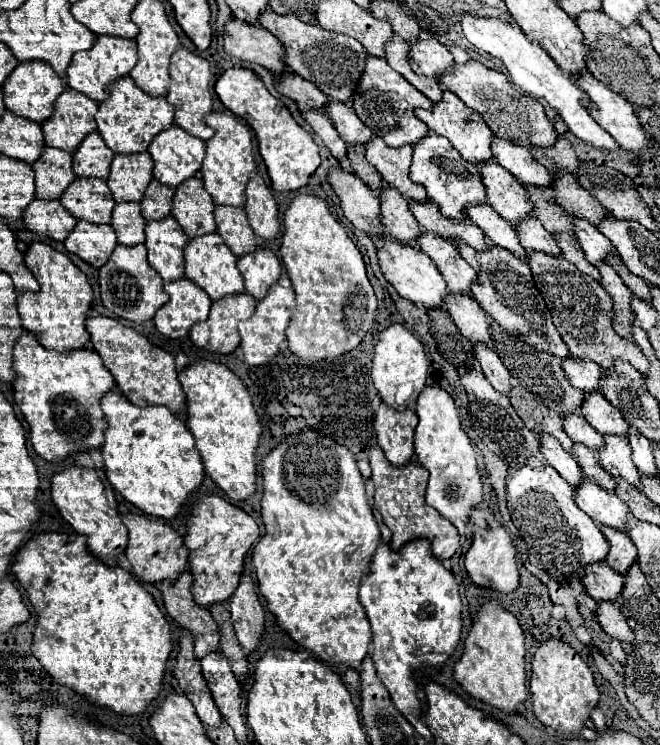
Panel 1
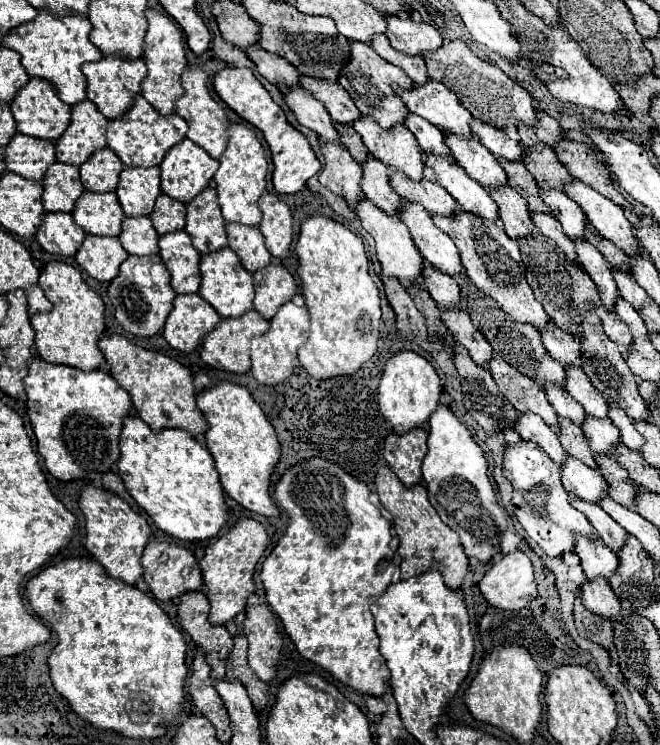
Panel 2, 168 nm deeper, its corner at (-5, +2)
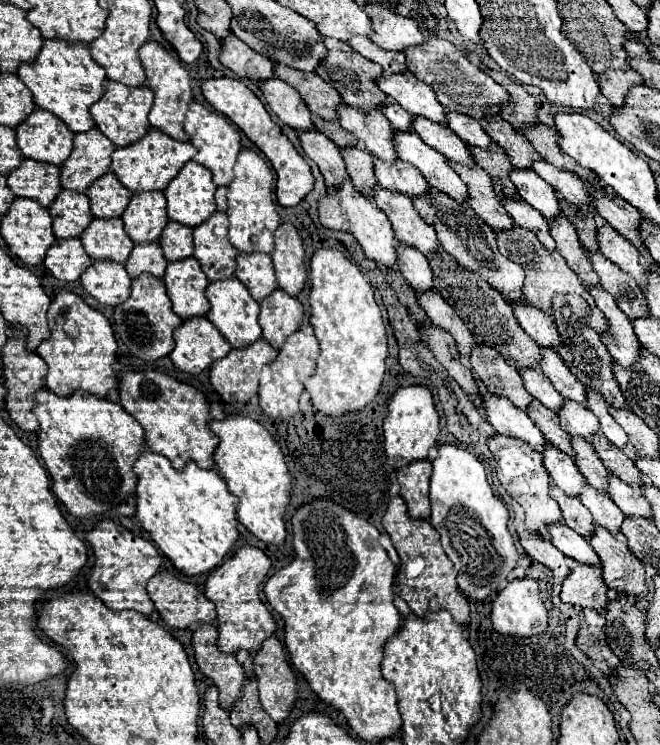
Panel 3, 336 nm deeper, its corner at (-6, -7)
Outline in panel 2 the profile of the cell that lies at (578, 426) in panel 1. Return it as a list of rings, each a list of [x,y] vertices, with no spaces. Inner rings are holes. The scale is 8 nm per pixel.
[[[553,384],[547,386],[545,390],[547,390],[547,398],[551,400],[551,406],[555,408],[555,412],[561,418],[567,418],[567,420],[571,420],[577,426],[581,426],[585,422],[587,414],[583,410],[583,406],[579,406],[579,402],[575,402],[565,390],[561,390],[561,388],[553,386]]]

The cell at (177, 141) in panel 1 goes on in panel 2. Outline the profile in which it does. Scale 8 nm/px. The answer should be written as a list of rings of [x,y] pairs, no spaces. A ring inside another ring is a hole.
[[[185,138],[167,150],[161,162],[161,190],[163,194],[189,202],[213,178],[219,162],[211,158],[201,146]]]

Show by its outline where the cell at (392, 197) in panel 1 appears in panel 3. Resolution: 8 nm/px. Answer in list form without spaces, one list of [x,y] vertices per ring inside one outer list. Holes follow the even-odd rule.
[[[344,147],[342,149],[342,159],[346,163],[346,171],[348,171],[352,183],[356,185],[356,189],[362,195],[370,197],[370,191],[376,185],[372,155],[366,153],[366,151],[360,151],[356,147]]]

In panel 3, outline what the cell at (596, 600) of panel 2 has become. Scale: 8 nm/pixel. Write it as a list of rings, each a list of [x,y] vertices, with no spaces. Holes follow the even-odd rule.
[[[578,563],[564,577],[560,599],[570,605],[590,607],[598,613],[604,611],[606,605],[606,583],[602,579],[602,569],[598,565]]]

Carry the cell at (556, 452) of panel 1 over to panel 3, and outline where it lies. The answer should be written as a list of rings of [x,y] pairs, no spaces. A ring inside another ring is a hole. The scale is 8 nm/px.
[[[482,395],[482,409],[486,413],[488,423],[494,427],[496,433],[500,435],[508,435],[508,437],[516,437],[522,439],[526,443],[530,443],[536,451],[544,451],[546,447],[546,439],[540,433],[540,429],[532,423],[532,419],[518,407],[514,407],[506,397],[502,395]]]

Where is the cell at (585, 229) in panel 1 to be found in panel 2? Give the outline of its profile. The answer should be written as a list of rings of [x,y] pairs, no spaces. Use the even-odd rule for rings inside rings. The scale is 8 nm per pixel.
[[[541,190],[543,202],[551,208],[553,216],[561,222],[563,232],[571,240],[585,242],[585,232],[587,232],[587,216],[583,214],[581,206],[571,200],[565,192],[561,190]]]

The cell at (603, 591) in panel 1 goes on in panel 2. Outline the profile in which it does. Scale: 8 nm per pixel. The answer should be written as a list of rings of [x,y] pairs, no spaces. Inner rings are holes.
[[[579,536],[575,544],[575,552],[581,558],[581,566],[587,580],[595,580],[595,578],[609,580],[619,568],[617,554],[609,550],[601,540],[589,540]]]

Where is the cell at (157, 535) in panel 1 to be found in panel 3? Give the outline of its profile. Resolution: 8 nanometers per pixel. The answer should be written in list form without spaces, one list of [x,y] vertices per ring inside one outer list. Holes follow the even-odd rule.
[[[158,571],[146,585],[148,595],[172,629],[194,629],[198,623],[214,623],[214,603],[194,585],[176,579],[168,571]]]

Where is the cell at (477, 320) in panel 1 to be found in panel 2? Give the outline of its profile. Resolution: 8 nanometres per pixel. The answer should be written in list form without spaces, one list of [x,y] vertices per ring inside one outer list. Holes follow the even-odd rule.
[[[429,268],[423,274],[423,286],[429,290],[431,298],[437,304],[443,304],[447,308],[457,308],[461,302],[461,286],[455,282],[455,278],[443,274],[437,268]]]

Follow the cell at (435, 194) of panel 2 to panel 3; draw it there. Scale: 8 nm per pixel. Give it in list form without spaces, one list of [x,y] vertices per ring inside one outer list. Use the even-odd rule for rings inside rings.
[[[376,157],[372,159],[376,167],[376,181],[380,187],[404,193],[408,197],[422,197],[428,193],[428,181],[410,163],[404,163],[400,159],[396,159],[396,163],[388,163]]]

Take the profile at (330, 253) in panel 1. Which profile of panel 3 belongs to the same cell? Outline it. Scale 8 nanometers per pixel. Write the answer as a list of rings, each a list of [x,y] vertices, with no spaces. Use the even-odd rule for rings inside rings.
[[[320,249],[310,259],[310,323],[320,343],[316,373],[306,381],[314,407],[326,417],[342,417],[370,405],[378,395],[388,355],[380,307],[362,271],[336,249]]]

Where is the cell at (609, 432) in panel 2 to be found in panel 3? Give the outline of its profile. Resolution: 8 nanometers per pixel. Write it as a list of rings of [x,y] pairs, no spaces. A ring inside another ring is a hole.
[[[566,399],[564,407],[560,407],[560,411],[556,413],[560,419],[560,427],[570,435],[578,435],[588,441],[594,433],[598,433],[598,419],[596,415],[592,415],[592,411],[586,409],[586,405]]]

